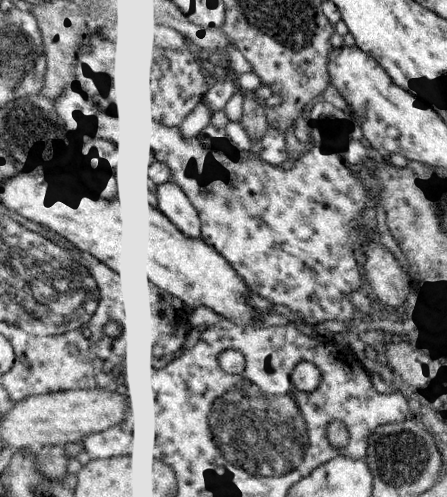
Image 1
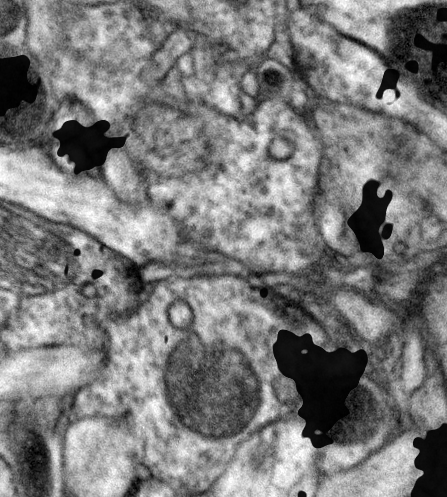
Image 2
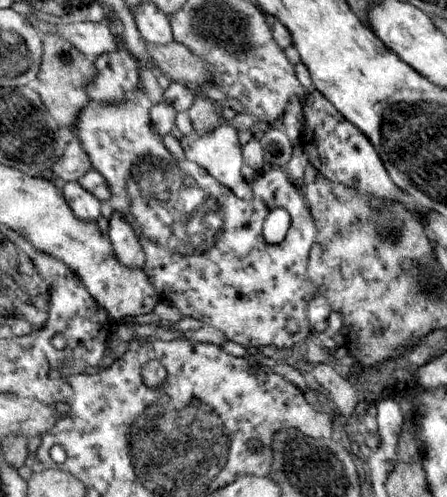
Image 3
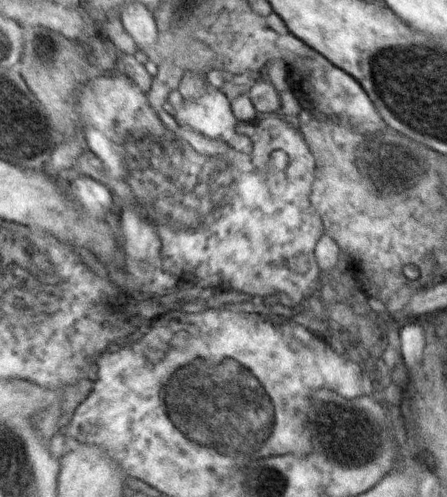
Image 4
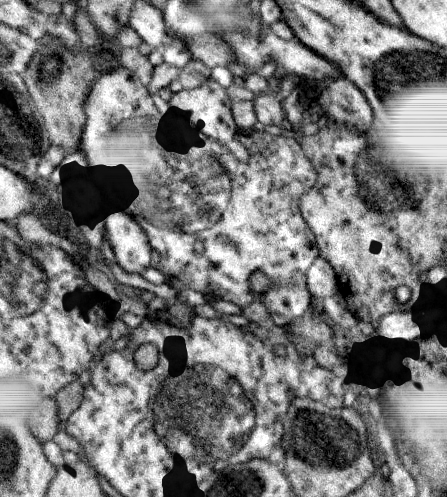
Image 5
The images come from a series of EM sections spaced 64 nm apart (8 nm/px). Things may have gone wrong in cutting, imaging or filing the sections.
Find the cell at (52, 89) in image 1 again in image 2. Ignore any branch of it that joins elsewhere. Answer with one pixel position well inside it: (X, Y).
(51, 5)

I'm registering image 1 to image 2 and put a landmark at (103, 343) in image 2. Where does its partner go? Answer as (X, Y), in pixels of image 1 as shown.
(117, 386)

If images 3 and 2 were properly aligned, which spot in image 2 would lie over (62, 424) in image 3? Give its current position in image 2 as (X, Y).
(97, 372)

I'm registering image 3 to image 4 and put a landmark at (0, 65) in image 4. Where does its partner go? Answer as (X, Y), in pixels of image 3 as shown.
(18, 78)

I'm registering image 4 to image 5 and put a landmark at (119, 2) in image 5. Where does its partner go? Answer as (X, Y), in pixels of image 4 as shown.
(111, 5)

